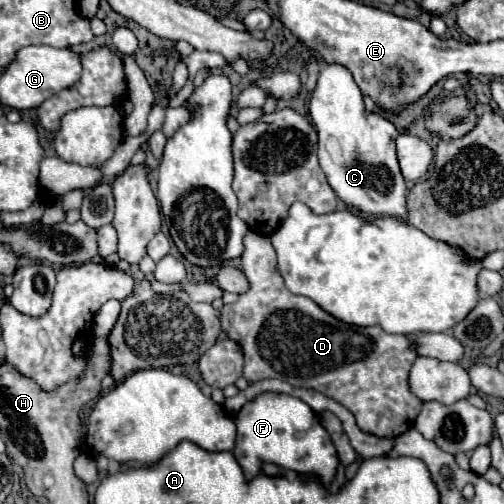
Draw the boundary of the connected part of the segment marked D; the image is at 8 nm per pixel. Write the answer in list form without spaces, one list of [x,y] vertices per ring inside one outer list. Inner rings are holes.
[[[249,232],[245,236],[245,252],[241,256],[243,272],[251,284],[251,288],[239,296],[235,304],[223,306],[221,324],[223,330],[229,332],[229,338],[237,340],[245,352],[245,370],[243,376],[249,382],[259,382],[265,378],[279,378],[289,382],[291,386],[305,386],[317,390],[341,406],[345,406],[357,420],[359,428],[367,434],[381,438],[395,438],[409,430],[421,412],[423,402],[409,390],[409,370],[417,358],[415,340],[411,336],[395,336],[383,332],[381,326],[359,328],[345,324],[325,310],[321,310],[313,300],[305,296],[289,294],[283,284],[283,278],[277,270],[275,250],[269,242],[269,236],[259,232]]]

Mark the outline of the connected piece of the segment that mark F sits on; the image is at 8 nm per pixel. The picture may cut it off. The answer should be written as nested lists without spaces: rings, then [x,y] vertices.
[[[261,394],[247,402],[237,414],[237,440],[233,456],[237,458],[247,480],[261,474],[261,464],[271,462],[301,476],[311,476],[323,486],[329,486],[339,460],[327,430],[319,424],[317,414],[299,398],[287,394]]]

